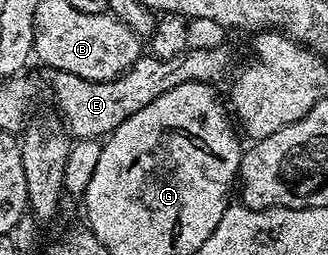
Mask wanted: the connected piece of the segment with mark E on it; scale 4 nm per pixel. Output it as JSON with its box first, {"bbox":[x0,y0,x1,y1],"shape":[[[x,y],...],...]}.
{"bbox":[49,45,229,140],"shape":[[[222,45],[208,49],[189,49],[180,58],[157,59],[152,53],[145,53],[125,72],[111,80],[85,80],[75,73],[54,70],[49,76],[53,86],[53,99],[57,102],[60,118],[74,140],[104,140],[127,117],[135,117],[139,109],[151,105],[155,97],[175,89],[184,83],[208,83],[218,81],[229,67],[228,46]]]}

